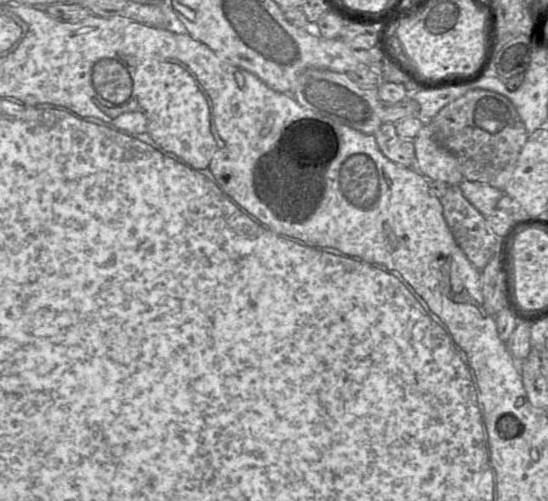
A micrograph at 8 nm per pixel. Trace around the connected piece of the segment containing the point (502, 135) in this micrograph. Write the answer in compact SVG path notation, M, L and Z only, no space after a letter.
M488 90L468 91L443 107L427 123L439 144L457 157L464 180L485 183L500 190L510 180L530 135L511 101Z

